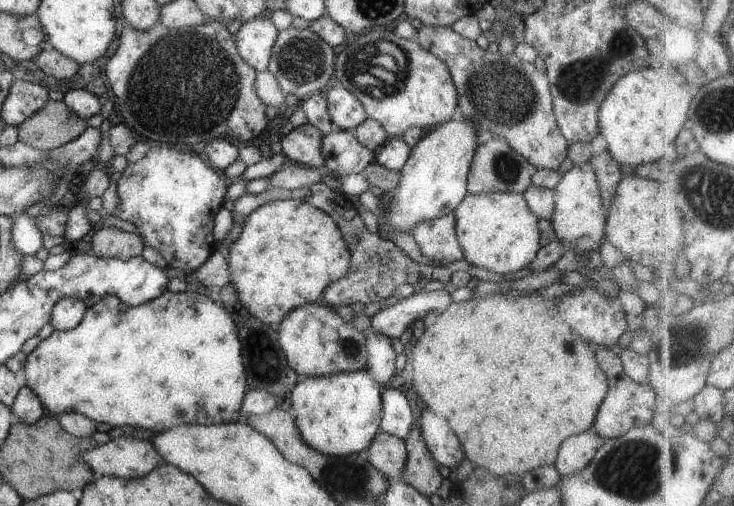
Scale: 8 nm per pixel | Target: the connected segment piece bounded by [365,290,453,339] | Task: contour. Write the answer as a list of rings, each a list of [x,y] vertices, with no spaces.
[[[446,290],[416,292],[394,306],[370,316],[371,324],[365,333],[374,332],[374,334],[384,334],[390,339],[400,339],[406,329],[416,320],[423,321],[428,312],[438,314],[445,312],[450,304],[453,304],[451,292]]]

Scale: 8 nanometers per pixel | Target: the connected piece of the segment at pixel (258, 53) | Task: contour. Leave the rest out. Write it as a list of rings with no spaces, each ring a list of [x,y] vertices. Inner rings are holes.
[[[268,13],[242,24],[236,32],[239,56],[257,73],[267,71],[278,32]]]

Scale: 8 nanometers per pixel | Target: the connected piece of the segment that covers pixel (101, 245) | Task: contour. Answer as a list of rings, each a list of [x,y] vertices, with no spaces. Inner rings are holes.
[[[118,228],[96,229],[92,236],[92,254],[98,258],[126,261],[142,255],[144,247],[138,234]]]

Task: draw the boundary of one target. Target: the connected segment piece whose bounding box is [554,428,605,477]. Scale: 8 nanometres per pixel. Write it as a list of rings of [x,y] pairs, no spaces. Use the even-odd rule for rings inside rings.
[[[592,428],[564,440],[554,464],[559,475],[565,477],[580,472],[594,458],[604,441]]]

